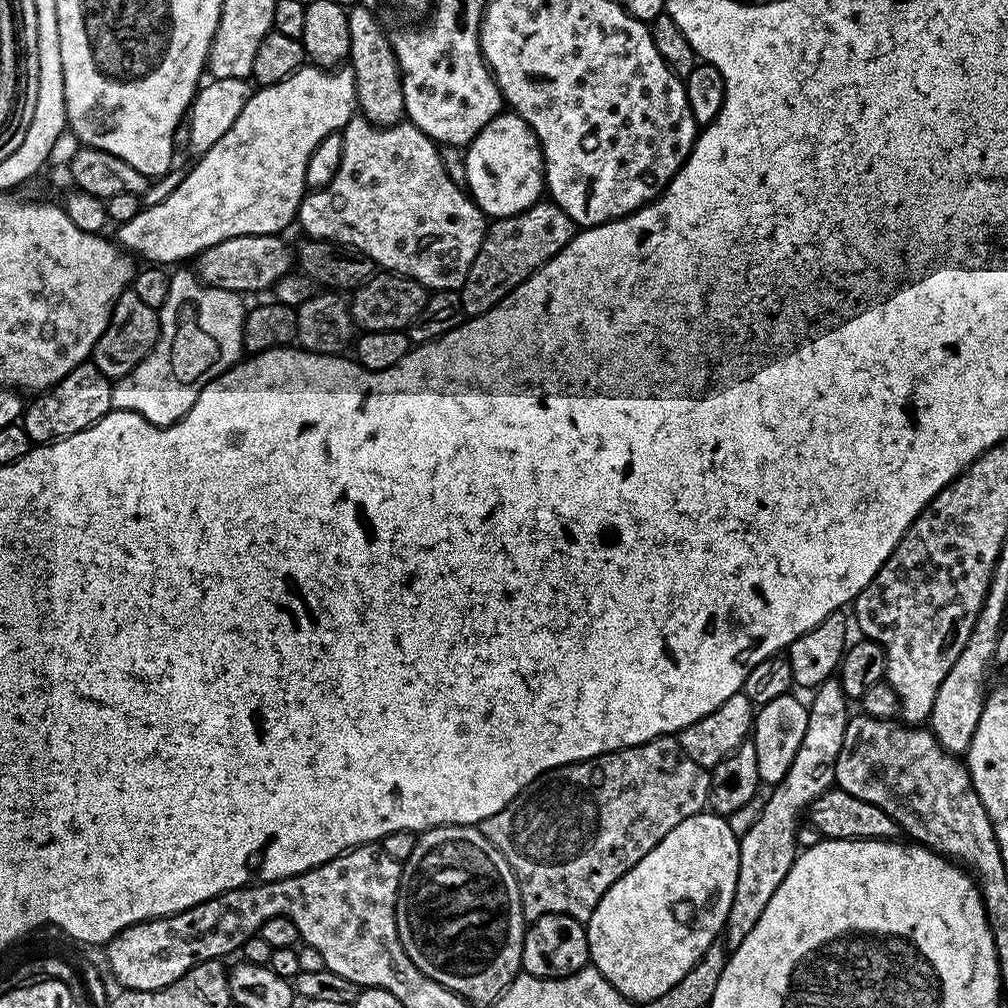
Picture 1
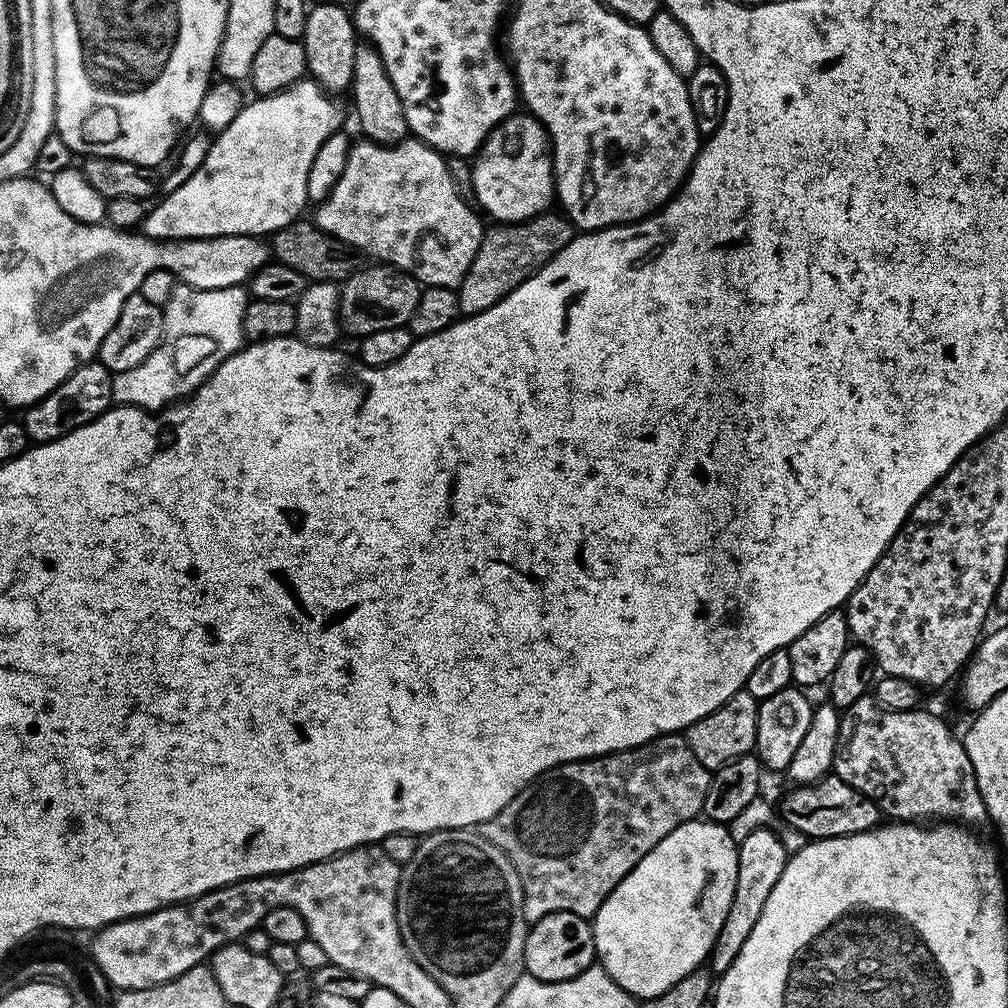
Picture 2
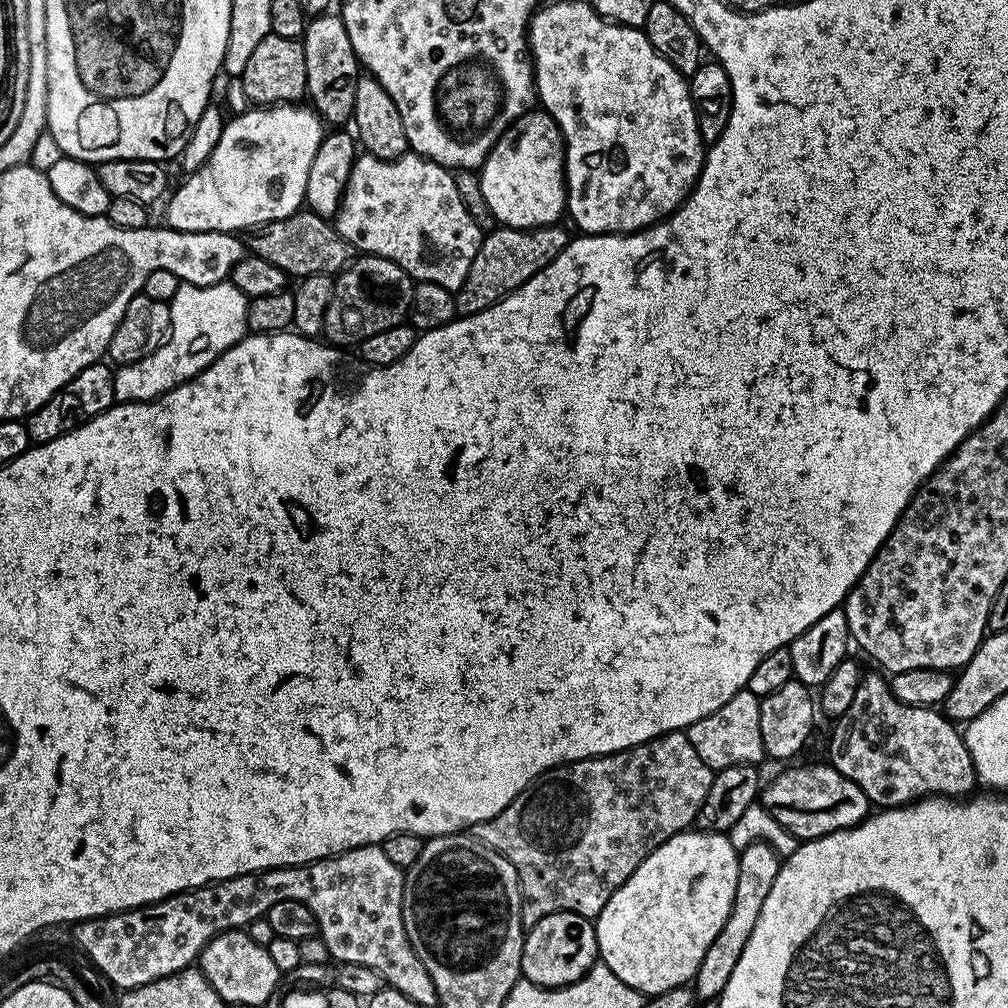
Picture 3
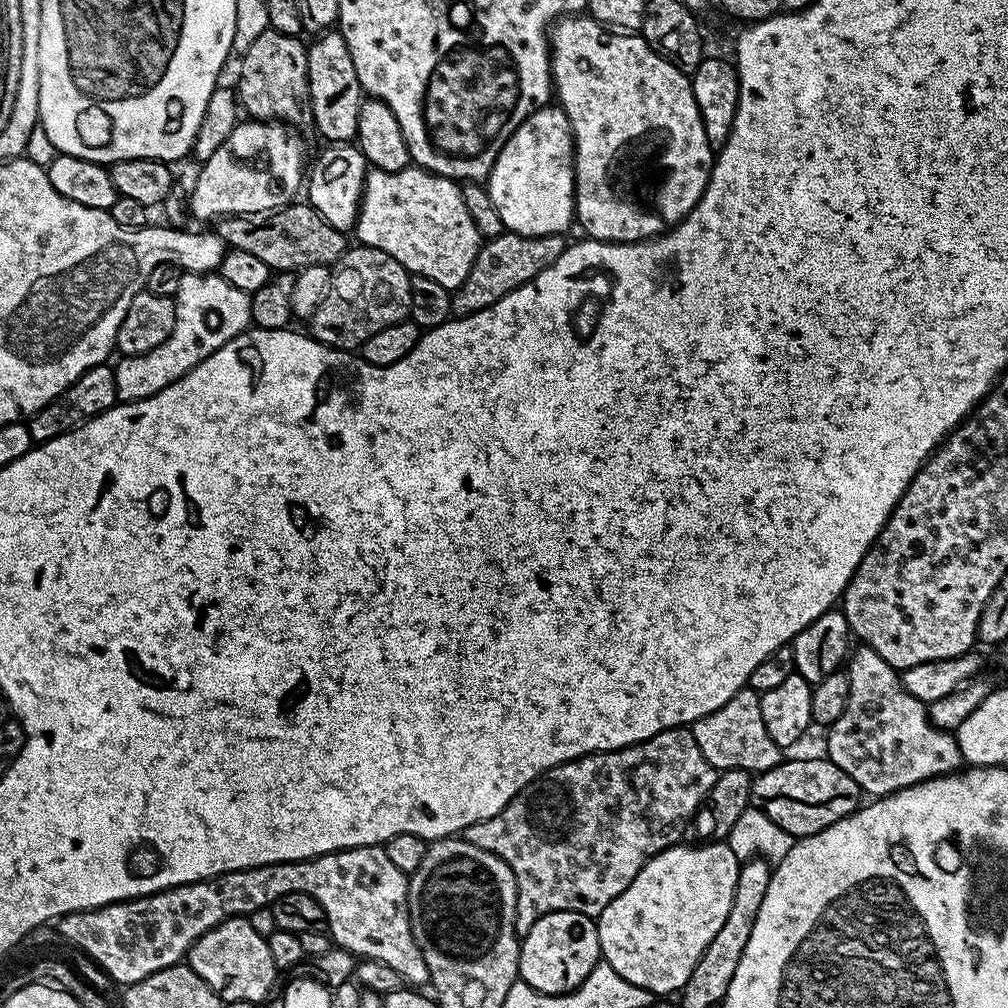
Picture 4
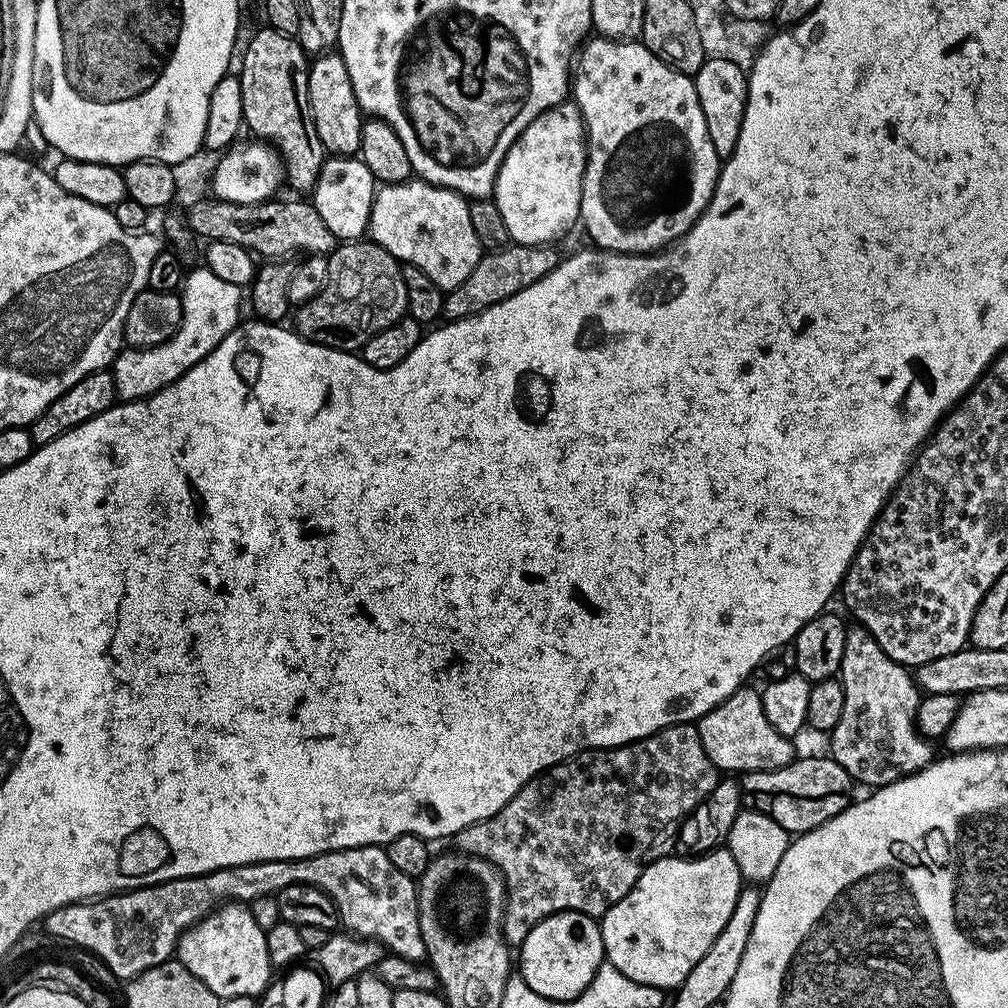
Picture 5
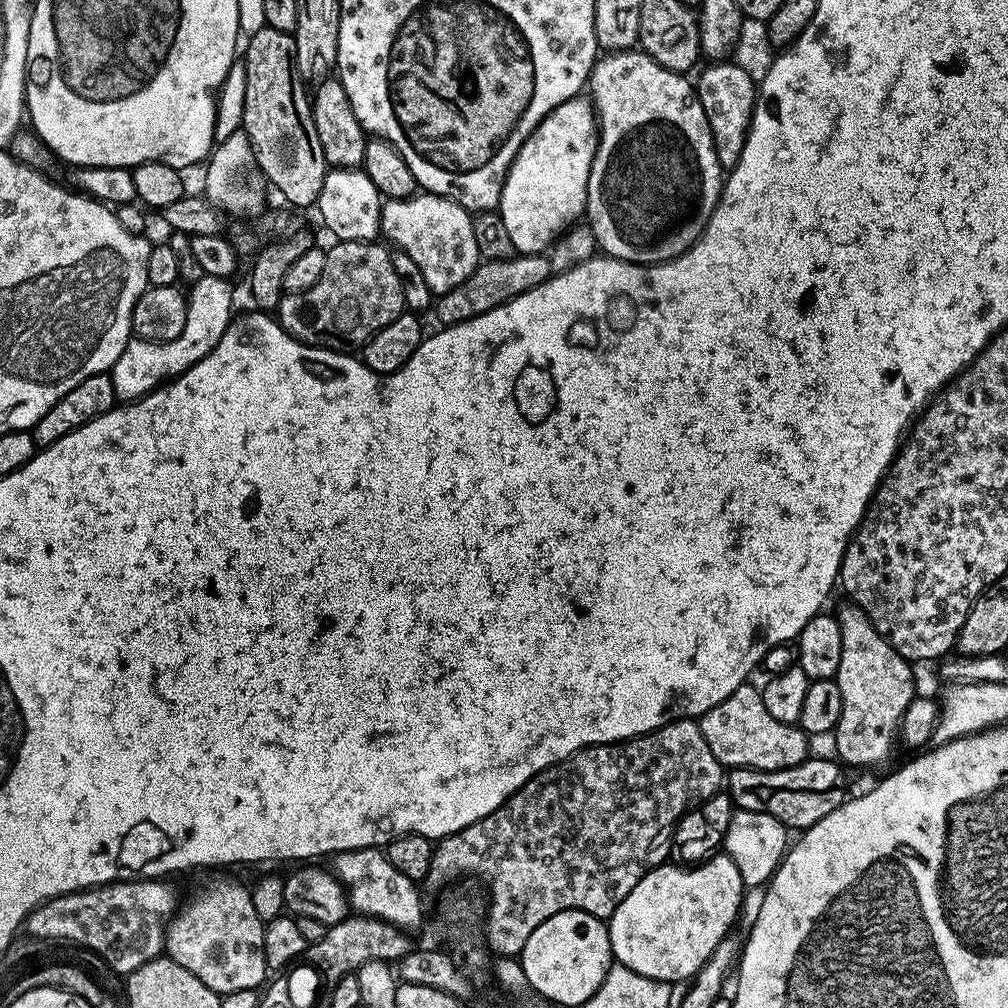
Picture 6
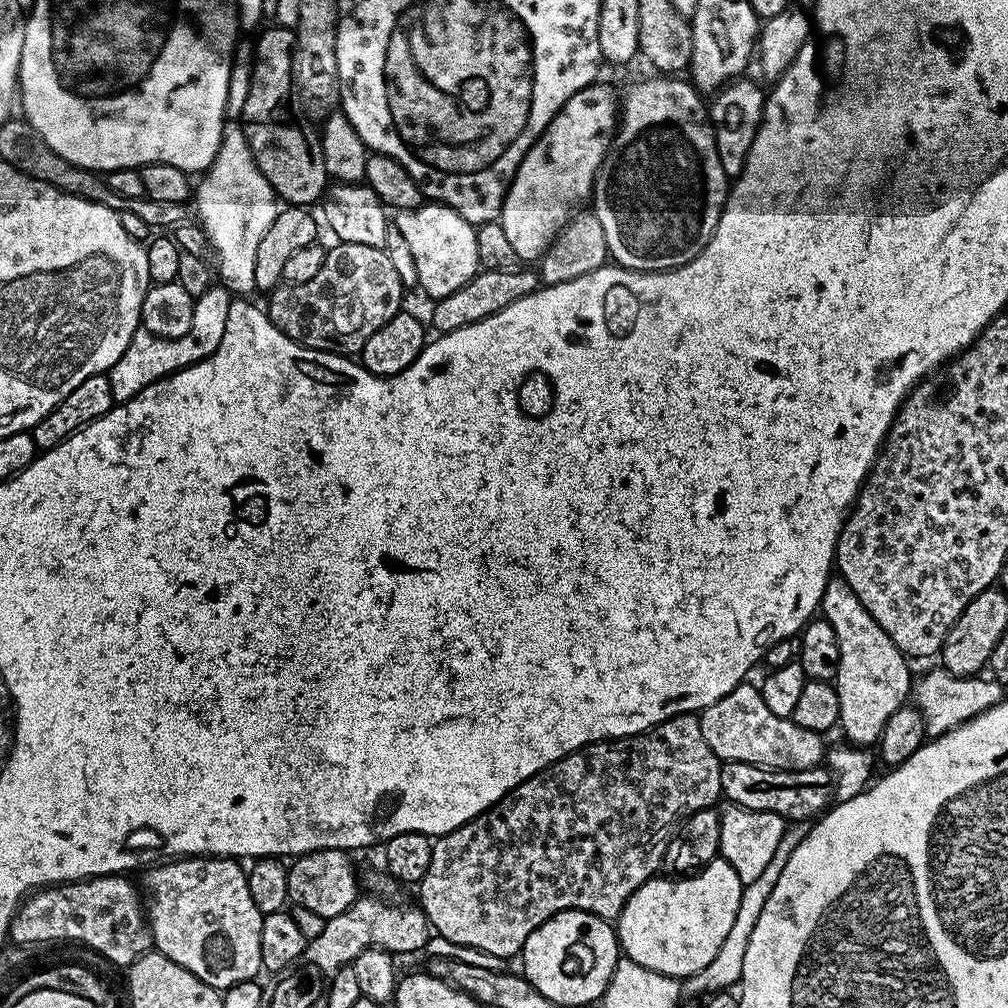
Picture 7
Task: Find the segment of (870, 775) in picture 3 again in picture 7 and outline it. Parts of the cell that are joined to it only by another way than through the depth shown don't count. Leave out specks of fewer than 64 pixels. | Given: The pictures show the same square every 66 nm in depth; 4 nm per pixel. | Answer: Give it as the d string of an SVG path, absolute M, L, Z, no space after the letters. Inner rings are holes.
M829 579L820 599L819 611L827 624L834 626L834 635L838 637L838 674L834 683L840 711L839 731L844 731L843 739L853 746L875 745L886 726L886 721L890 719L890 714L901 708L913 691L914 675L912 676L911 670L908 669L909 657L900 652L890 634L886 634L886 630L882 630L882 626L878 626L874 618L870 618L870 610L866 610L866 606L858 602L858 594L850 590L845 580Z

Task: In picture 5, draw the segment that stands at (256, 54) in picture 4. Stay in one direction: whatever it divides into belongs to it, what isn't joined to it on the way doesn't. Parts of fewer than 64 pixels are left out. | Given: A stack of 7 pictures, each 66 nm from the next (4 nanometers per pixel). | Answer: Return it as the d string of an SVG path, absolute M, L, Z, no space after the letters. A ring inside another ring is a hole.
M264 26L261 32L252 36L252 41L244 48L244 61L240 64L238 77L241 82L243 123L253 132L253 137L272 145L280 154L284 166L284 178L287 187L292 187L296 194L311 193L318 182L318 174L322 170L326 153L318 138L318 130L314 130L314 118L310 114L308 101L308 66L306 55L300 41L295 36L287 36L278 30Z

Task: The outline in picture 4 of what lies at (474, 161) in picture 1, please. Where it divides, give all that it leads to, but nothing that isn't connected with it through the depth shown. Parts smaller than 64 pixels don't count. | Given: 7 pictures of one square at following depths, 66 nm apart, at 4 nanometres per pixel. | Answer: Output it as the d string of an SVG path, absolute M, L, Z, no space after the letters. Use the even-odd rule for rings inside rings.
M537 106L532 109L531 114L521 122L518 130L514 130L514 134L510 134L510 138L502 146L502 150L488 175L486 187L494 206L498 210L498 214L502 214L502 222L507 231L516 232L520 236L545 236L546 234L567 233L567 228L574 224L576 210L576 147L572 145L572 127L563 108L559 106Z

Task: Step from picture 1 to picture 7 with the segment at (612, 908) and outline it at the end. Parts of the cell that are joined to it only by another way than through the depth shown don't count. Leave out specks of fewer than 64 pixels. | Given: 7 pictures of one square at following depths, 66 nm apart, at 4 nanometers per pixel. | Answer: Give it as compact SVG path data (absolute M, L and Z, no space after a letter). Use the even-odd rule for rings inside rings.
M717 858L691 874L684 874L679 878L664 878L668 880L660 879L650 879L641 888L634 890L615 921L616 938L620 941L623 955L638 962L638 966L646 966L646 970L677 978L699 977L700 971L714 962L714 954L718 954L722 942L726 942L726 933L730 926L734 926L734 914L738 914L742 891L739 874L725 859Z

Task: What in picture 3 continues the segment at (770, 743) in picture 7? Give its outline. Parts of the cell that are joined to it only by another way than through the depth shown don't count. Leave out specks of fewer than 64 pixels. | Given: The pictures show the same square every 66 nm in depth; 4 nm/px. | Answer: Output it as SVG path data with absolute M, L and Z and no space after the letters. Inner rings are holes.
M741 690L730 698L714 714L706 714L706 718L698 718L687 728L690 746L698 750L698 758L706 762L713 770L719 770L735 764L759 765L760 759L765 759L766 753L762 742L762 714L760 713L761 697L753 692Z

